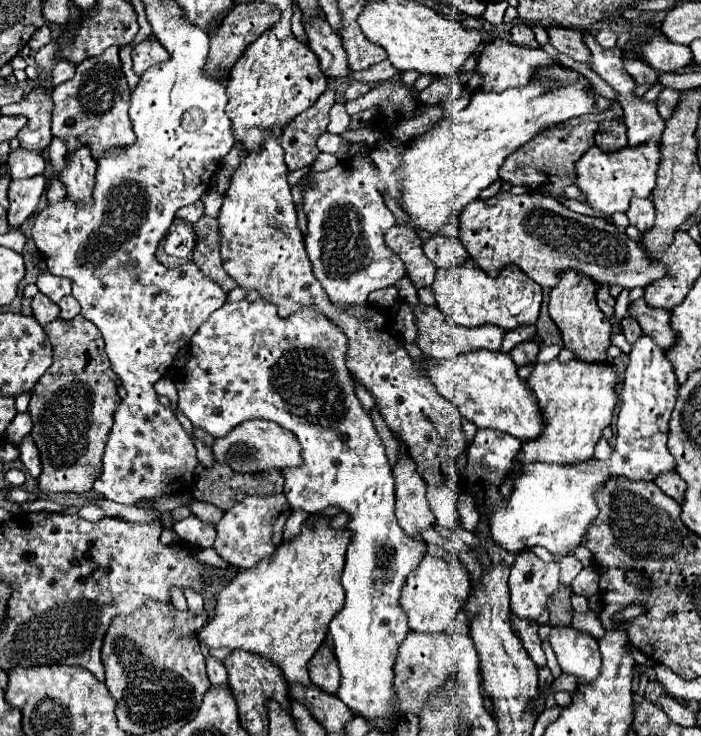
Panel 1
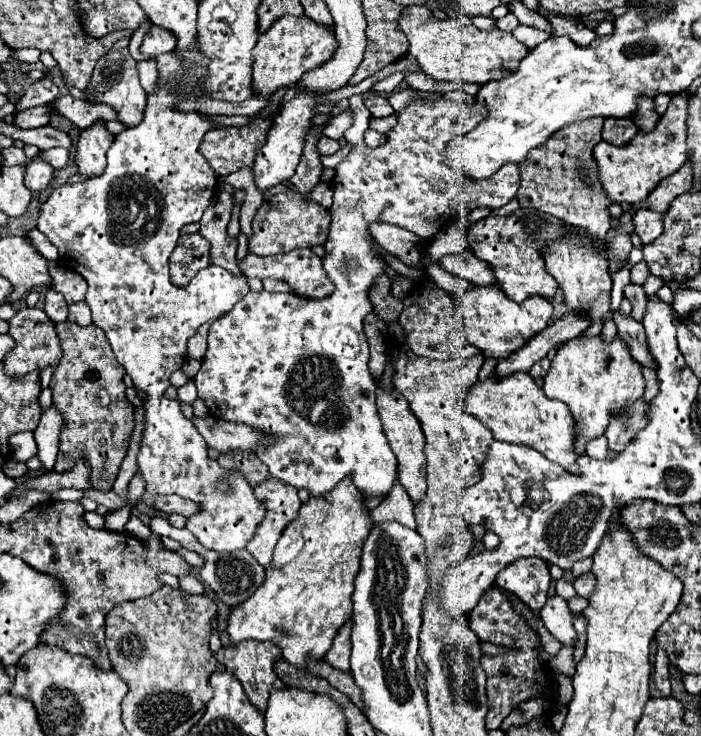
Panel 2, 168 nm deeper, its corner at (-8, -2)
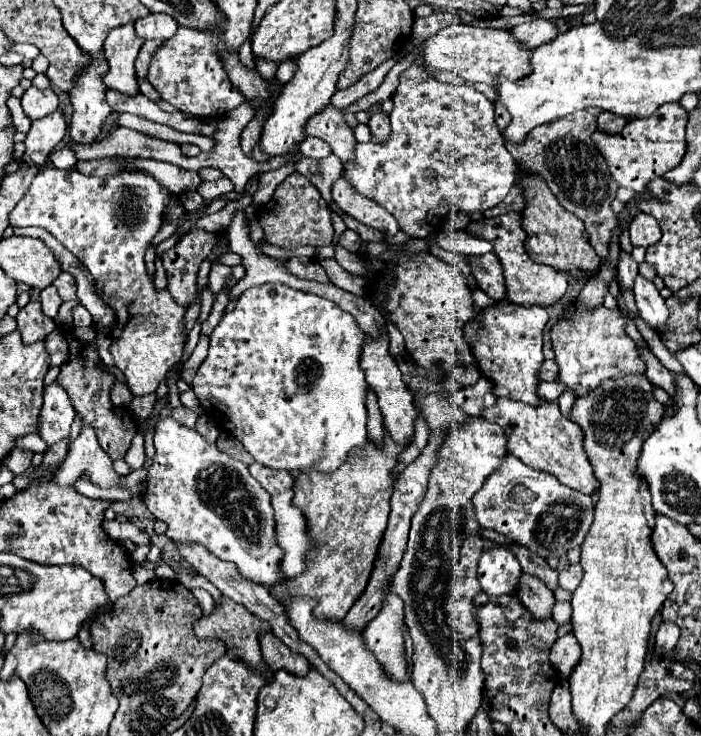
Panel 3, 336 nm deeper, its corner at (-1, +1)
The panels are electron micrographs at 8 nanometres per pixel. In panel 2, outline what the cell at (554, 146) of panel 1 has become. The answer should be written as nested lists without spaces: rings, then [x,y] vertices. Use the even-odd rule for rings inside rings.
[[[592,118],[592,120],[582,120],[582,122],[572,122],[560,128],[560,132],[555,132],[548,142],[546,150],[544,148],[534,148],[528,152],[526,160],[520,162],[520,190],[516,194],[520,208],[536,208],[540,212],[552,214],[560,220],[564,220],[570,226],[582,228],[592,240],[604,240],[608,230],[610,230],[610,214],[608,206],[612,200],[606,196],[600,176],[598,176],[598,164],[592,156],[592,148],[602,140],[602,118]]]

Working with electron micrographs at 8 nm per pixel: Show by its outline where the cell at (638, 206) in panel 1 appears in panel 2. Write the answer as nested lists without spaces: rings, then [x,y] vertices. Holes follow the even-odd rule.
[[[652,210],[638,212],[634,224],[636,224],[636,234],[642,238],[644,244],[654,242],[664,232],[664,224],[662,224],[662,214],[660,212],[652,212]]]

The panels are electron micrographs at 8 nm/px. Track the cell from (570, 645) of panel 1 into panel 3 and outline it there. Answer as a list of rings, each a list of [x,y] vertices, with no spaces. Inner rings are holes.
[[[523,573],[521,589],[519,589],[517,597],[533,613],[533,617],[537,617],[539,621],[551,619],[551,611],[553,611],[553,605],[555,605],[555,595],[537,577],[531,577],[531,575]]]

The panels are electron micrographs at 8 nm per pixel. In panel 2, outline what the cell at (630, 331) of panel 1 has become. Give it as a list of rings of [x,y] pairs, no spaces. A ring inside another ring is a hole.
[[[628,284],[624,288],[624,298],[628,298],[632,304],[632,318],[642,320],[644,318],[644,302],[646,302],[644,288],[636,286],[636,284]]]

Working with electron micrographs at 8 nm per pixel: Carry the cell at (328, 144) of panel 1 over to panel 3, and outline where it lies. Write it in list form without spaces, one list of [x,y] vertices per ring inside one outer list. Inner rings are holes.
[[[307,137],[307,139],[299,145],[299,149],[301,149],[301,153],[303,153],[305,157],[313,157],[313,159],[323,159],[323,157],[331,155],[329,145],[327,145],[325,141],[317,139],[317,137]]]

